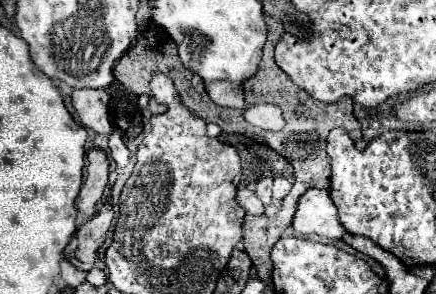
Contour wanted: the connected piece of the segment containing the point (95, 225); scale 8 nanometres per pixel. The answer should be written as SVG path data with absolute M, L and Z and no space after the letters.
M107 199L101 211L71 237L69 247L65 249L65 259L81 271L93 269L97 249L105 243L105 235L111 225L111 219L113 219L113 205Z

